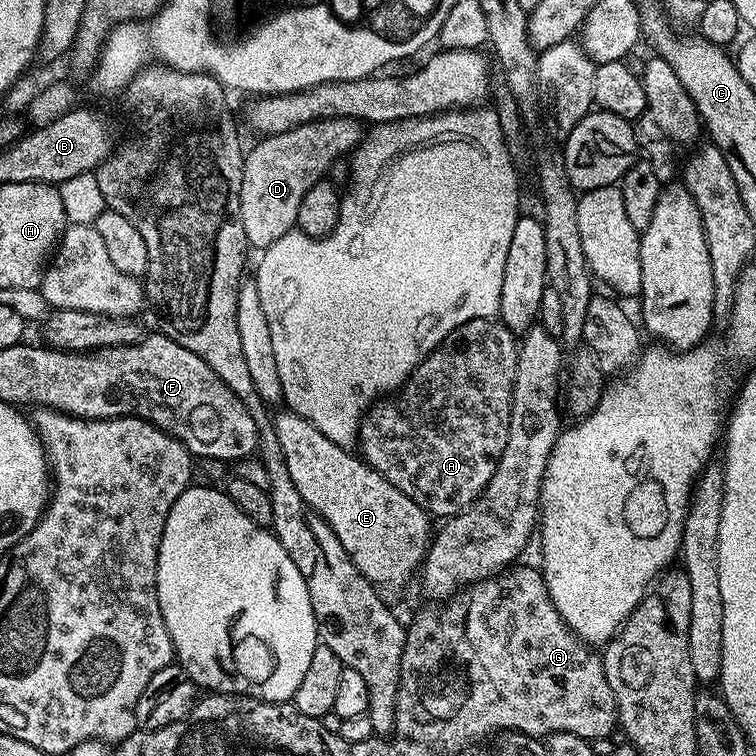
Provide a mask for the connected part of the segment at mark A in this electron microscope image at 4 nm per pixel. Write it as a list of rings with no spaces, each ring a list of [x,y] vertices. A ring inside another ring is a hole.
[[[499,319],[471,320],[458,326],[433,352],[421,360],[418,367],[412,371],[411,377],[404,383],[403,388],[399,389],[391,398],[384,398],[373,404],[365,412],[364,419],[360,421],[358,433],[359,455],[374,470],[378,470],[378,474],[382,474],[382,478],[386,478],[386,482],[390,482],[398,490],[402,490],[402,494],[406,494],[406,498],[418,502],[418,506],[425,512],[433,517],[440,516],[439,518],[456,516],[462,509],[470,506],[479,498],[498,466],[498,458],[502,454],[502,450],[506,450],[506,442],[510,434],[510,406],[514,394],[517,351],[517,337],[506,325],[500,323]]]

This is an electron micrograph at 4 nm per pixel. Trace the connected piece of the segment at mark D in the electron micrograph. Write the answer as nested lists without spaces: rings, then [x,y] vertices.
[[[326,118],[318,122],[306,122],[306,126],[298,126],[286,130],[282,134],[265,136],[257,139],[256,145],[250,147],[244,154],[244,169],[242,170],[242,190],[240,191],[240,221],[244,237],[248,239],[253,249],[268,248],[282,234],[296,228],[298,205],[306,195],[306,190],[318,181],[325,179],[336,159],[347,157],[353,150],[359,148],[362,139],[361,121],[350,118]]]

